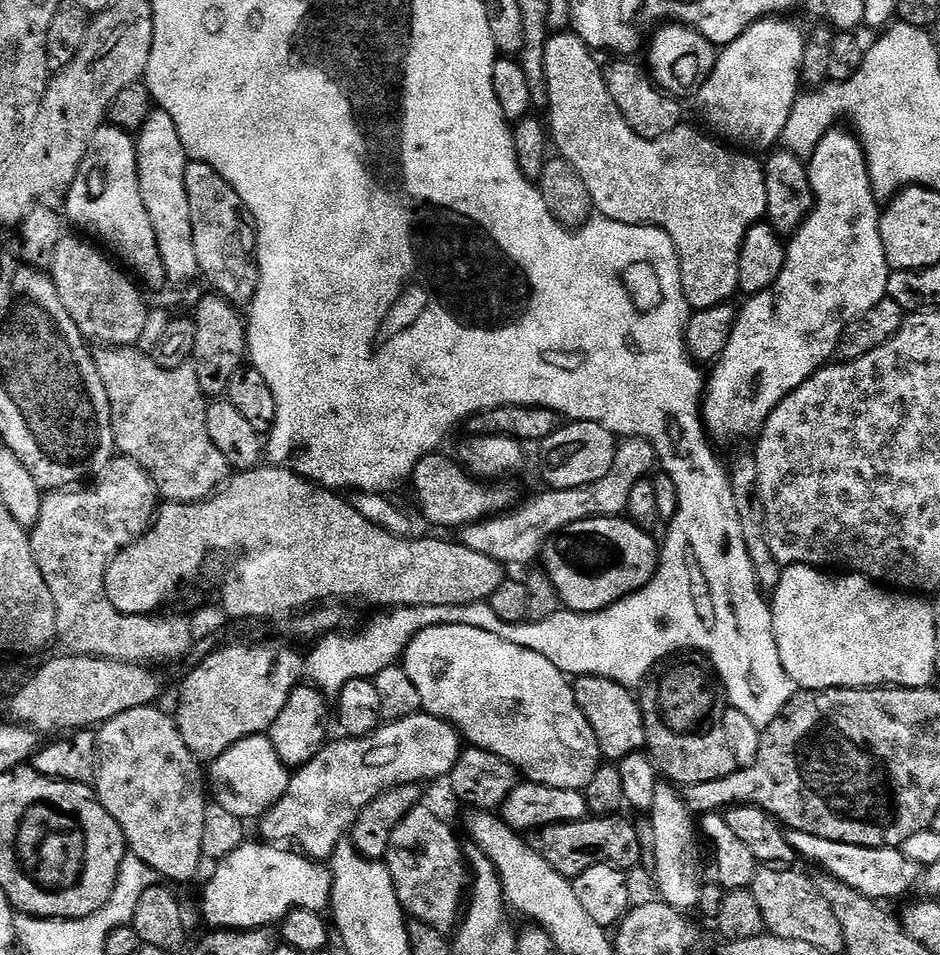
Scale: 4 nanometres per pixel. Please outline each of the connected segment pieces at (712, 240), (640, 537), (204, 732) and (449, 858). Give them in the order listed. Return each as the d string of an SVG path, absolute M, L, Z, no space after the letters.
M571 30L549 35L548 45L546 46L546 90L548 91L548 103L546 105L548 116L546 115L546 123L550 129L550 140L554 145L555 151L557 148L560 151L557 153L563 159L568 160L570 166L574 166L574 170L578 170L578 174L582 174L582 182L586 182L586 190L590 190L592 207L599 215L623 224L648 224L651 228L661 228L662 231L670 234L680 259L682 290L686 294L686 302L689 309L706 310L710 306L729 303L733 299L732 295L737 295L740 287L738 282L738 258L742 250L742 242L750 229L755 224L761 223L768 214L763 163L759 159L756 161L752 157L755 155L749 154L744 150L737 150L732 146L725 146L719 139L713 138L703 131L700 133L696 128L688 128L689 126L676 128L670 134L666 134L657 140L638 138L638 134L634 134L634 130L630 130L630 126L626 126L626 118L622 118L618 106L614 106L614 98L610 98L610 90L606 90L604 68L602 64L596 61L596 56L597 53L588 47L587 42Z
M595 516L589 520L583 520L582 522L574 522L570 526L563 528L558 535L552 537L544 546L542 553L542 570L550 578L550 582L554 582L554 586L558 590L560 595L561 605L569 612L601 612L604 608L609 608L611 604L618 603L622 598L626 598L630 593L637 592L639 588L645 588L647 584L652 580L652 577L656 574L656 566L658 563L658 544L652 541L653 537L647 532L643 532L637 524L632 523L627 518L621 518L620 516Z
M264 640L261 644L228 644L225 648L216 646L195 666L197 668L180 684L180 701L176 704L174 719L176 729L182 734L182 742L186 742L190 754L201 762L213 762L243 739L265 735L305 675L304 656L296 653L290 645L279 644L276 640Z
M424 807L412 808L410 814L394 826L386 863L405 913L411 919L426 922L426 926L434 926L434 930L448 934L458 923L458 913L466 896L464 848L451 826Z

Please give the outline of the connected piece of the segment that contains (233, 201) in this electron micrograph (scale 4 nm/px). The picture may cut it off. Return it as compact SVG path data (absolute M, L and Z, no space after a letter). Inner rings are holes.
M193 160L186 166L186 195L190 197L190 222L192 223L192 241L198 253L200 276L208 279L213 293L219 294L233 306L251 305L258 290L260 271L256 265L256 225L252 223L250 210L238 198L234 186L214 170L214 166L206 166Z

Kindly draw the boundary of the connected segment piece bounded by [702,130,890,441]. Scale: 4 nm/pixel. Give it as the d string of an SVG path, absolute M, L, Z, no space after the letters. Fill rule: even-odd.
M833 130L828 132L822 138L822 142L818 142L818 146L812 151L812 155L807 157L808 177L810 178L814 201L812 213L808 215L806 222L797 230L795 236L787 241L786 247L788 253L786 254L786 262L782 266L782 274L778 274L778 282L774 282L774 286L770 286L767 292L760 292L756 296L747 297L743 301L745 304L741 303L739 305L736 321L734 322L734 330L730 334L730 342L726 342L726 350L720 355L720 359L716 361L714 367L711 369L711 372L713 371L712 376L710 372L710 375L707 377L706 391L702 397L702 419L707 431L717 441L719 441L718 439L744 440L747 436L752 436L751 438L759 437L760 432L764 428L764 423L768 421L772 411L791 392L798 390L798 386L802 386L811 376L825 367L837 355L844 327L854 318L866 314L866 310L870 310L870 306L878 306L878 302L882 302L888 295L888 273L890 269L886 262L886 250L882 250L882 234L880 233L880 213L882 208L878 203L877 194L872 188L870 170L868 169L866 154L864 153L863 146L860 144L860 139L851 131L840 131Z

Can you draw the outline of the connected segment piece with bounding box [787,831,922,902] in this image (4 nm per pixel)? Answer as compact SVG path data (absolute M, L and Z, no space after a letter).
M789 831L788 845L796 851L797 857L805 856L834 879L838 879L854 890L860 891L870 899L887 902L895 896L904 896L912 887L919 885L922 880L921 865L906 858L900 848L867 848L842 842L830 842L826 838L818 838L814 834Z

